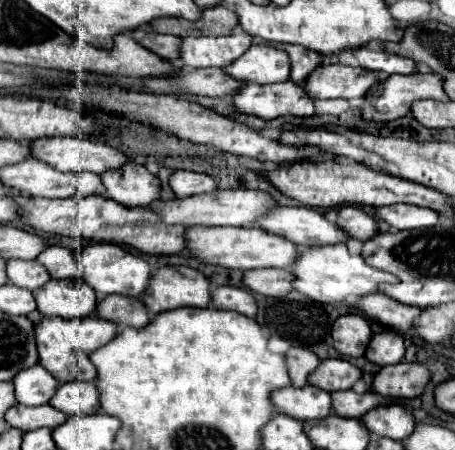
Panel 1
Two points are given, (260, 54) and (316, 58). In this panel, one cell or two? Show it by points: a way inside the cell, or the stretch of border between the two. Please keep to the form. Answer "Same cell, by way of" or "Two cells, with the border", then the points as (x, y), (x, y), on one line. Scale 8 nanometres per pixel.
Two cells, with the border (273, 44), (274, 47), (277, 47), (278, 49), (283, 49), (284, 51), (286, 51), (287, 56), (290, 56), (291, 75), (289, 81)

